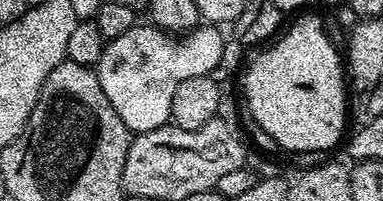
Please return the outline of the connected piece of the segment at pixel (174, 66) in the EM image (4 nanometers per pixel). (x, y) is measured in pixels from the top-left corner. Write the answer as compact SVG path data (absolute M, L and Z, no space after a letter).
M137 22L133 28L119 37L110 39L104 45L102 56L95 65L99 78L99 86L103 86L103 94L107 94L107 102L119 114L119 118L133 134L150 132L156 128L166 127L172 117L173 99L179 82L196 76L212 76L216 67L220 66L226 37L221 36L222 29L217 26L198 26L192 32L186 32L180 38L174 38L149 22Z

